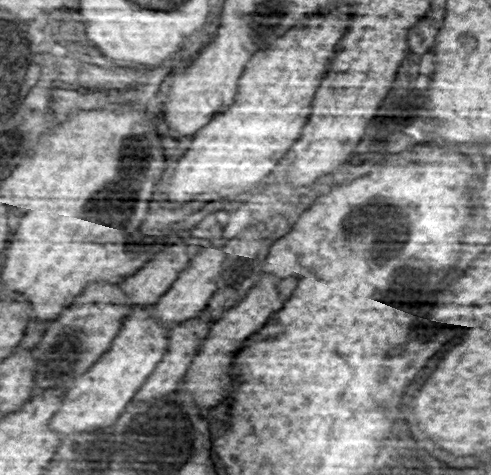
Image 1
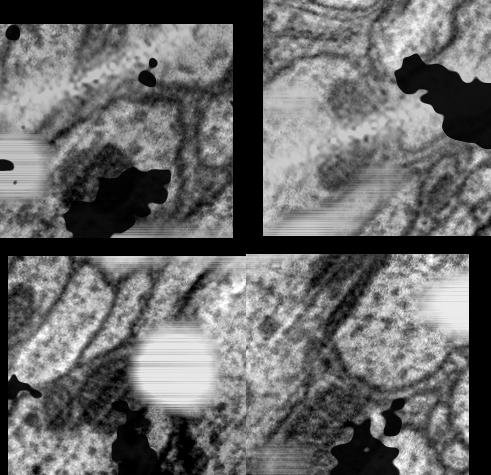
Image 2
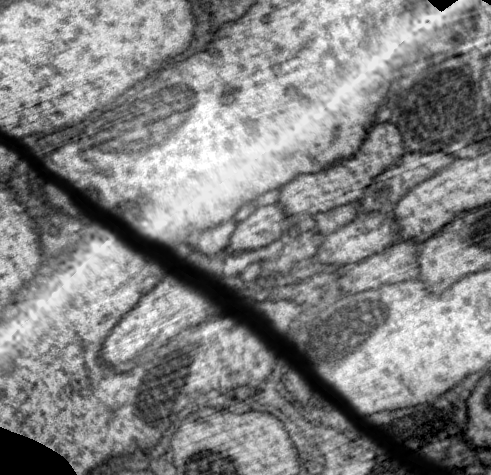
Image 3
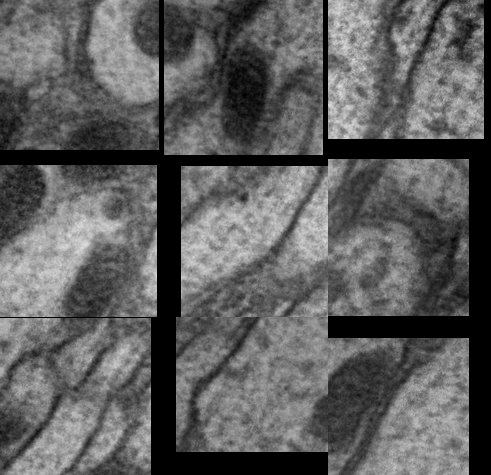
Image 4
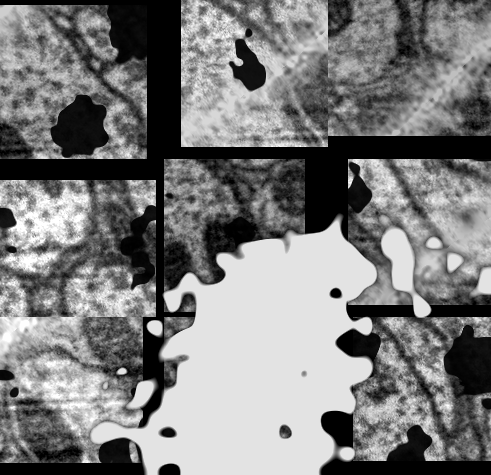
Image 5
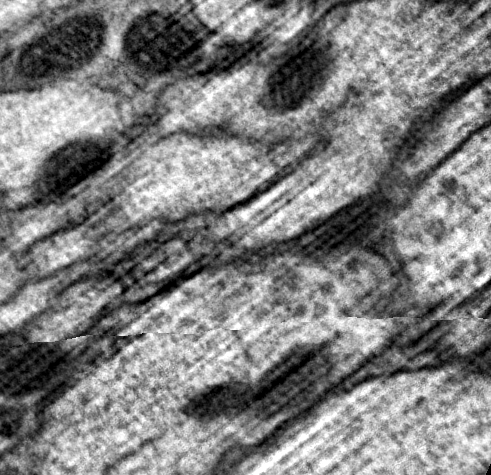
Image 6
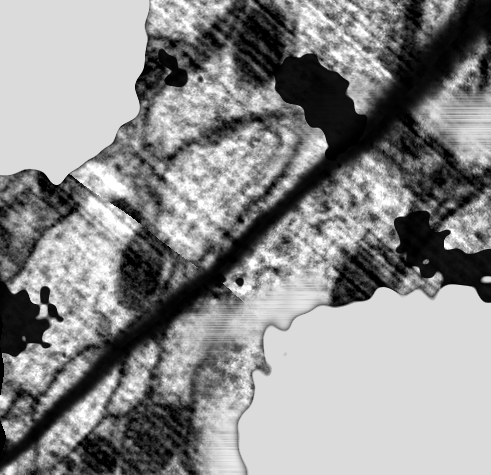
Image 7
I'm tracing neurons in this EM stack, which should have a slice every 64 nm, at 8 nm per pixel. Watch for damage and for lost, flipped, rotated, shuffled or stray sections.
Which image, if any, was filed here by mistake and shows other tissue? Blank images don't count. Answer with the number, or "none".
none

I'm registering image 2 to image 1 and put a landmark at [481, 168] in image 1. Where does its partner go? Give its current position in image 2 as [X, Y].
[202, 105]

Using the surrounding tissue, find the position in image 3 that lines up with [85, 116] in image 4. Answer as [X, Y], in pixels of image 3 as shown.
[325, 426]

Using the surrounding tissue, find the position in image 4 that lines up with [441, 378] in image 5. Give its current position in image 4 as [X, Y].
[399, 48]

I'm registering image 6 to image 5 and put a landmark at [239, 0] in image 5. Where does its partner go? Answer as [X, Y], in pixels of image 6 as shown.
[418, 351]

